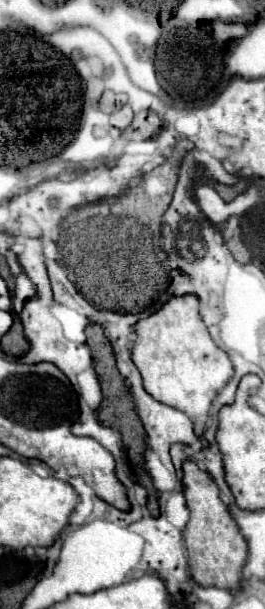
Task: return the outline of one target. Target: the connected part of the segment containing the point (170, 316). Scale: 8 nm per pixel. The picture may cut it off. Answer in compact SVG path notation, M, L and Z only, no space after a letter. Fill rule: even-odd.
M175 296L149 318L135 322L133 332L137 340L133 342L131 360L141 372L145 390L157 402L185 412L195 426L195 434L201 438L211 402L217 390L233 376L233 366L229 356L211 342L199 316L199 300L195 296Z

